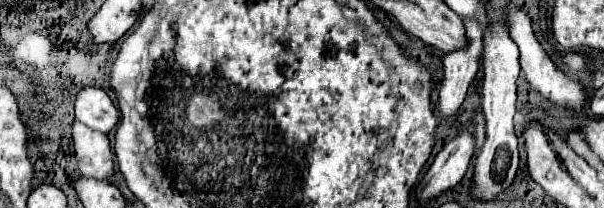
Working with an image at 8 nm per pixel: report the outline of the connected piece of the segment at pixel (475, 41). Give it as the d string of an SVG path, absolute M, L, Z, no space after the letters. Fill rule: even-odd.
M465 21L465 29L469 47L443 57L443 81L437 109L445 121L459 113L467 89L479 71L479 55L483 53L483 29L475 21Z

